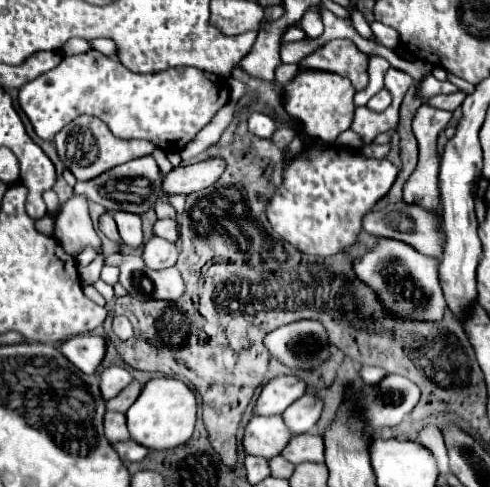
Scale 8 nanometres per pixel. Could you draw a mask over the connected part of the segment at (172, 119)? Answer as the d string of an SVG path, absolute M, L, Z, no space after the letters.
M90 50L78 56L64 56L58 68L22 84L18 104L42 140L54 140L64 124L70 124L80 114L88 114L100 118L116 138L142 138L158 144L164 152L178 152L228 104L228 82L188 66L158 74L134 74L118 58Z

